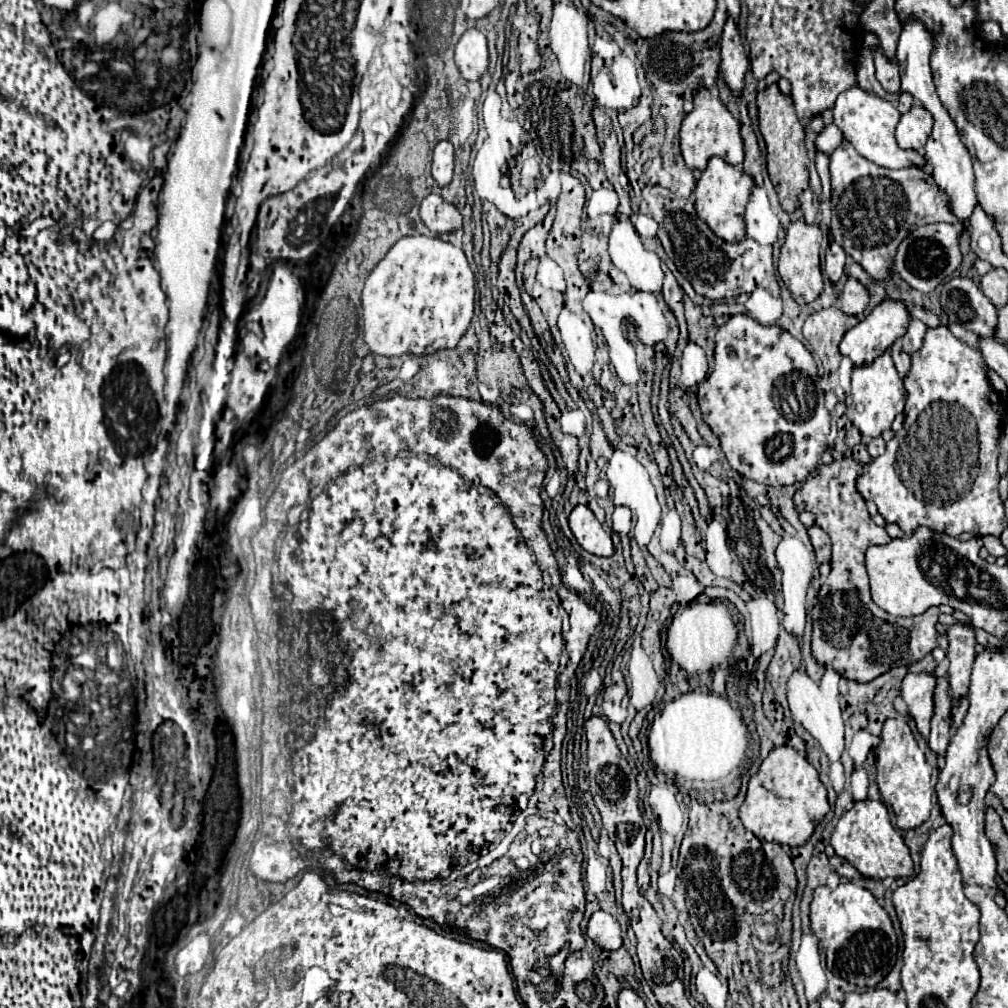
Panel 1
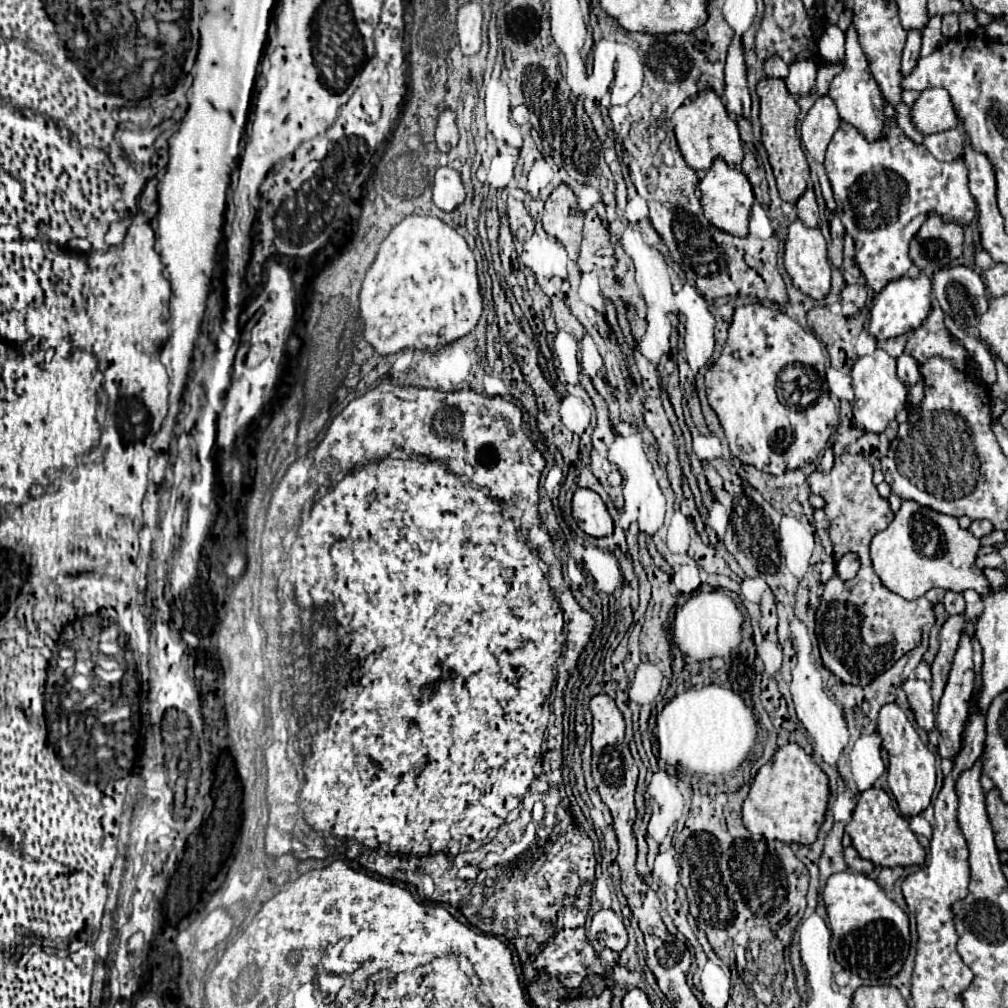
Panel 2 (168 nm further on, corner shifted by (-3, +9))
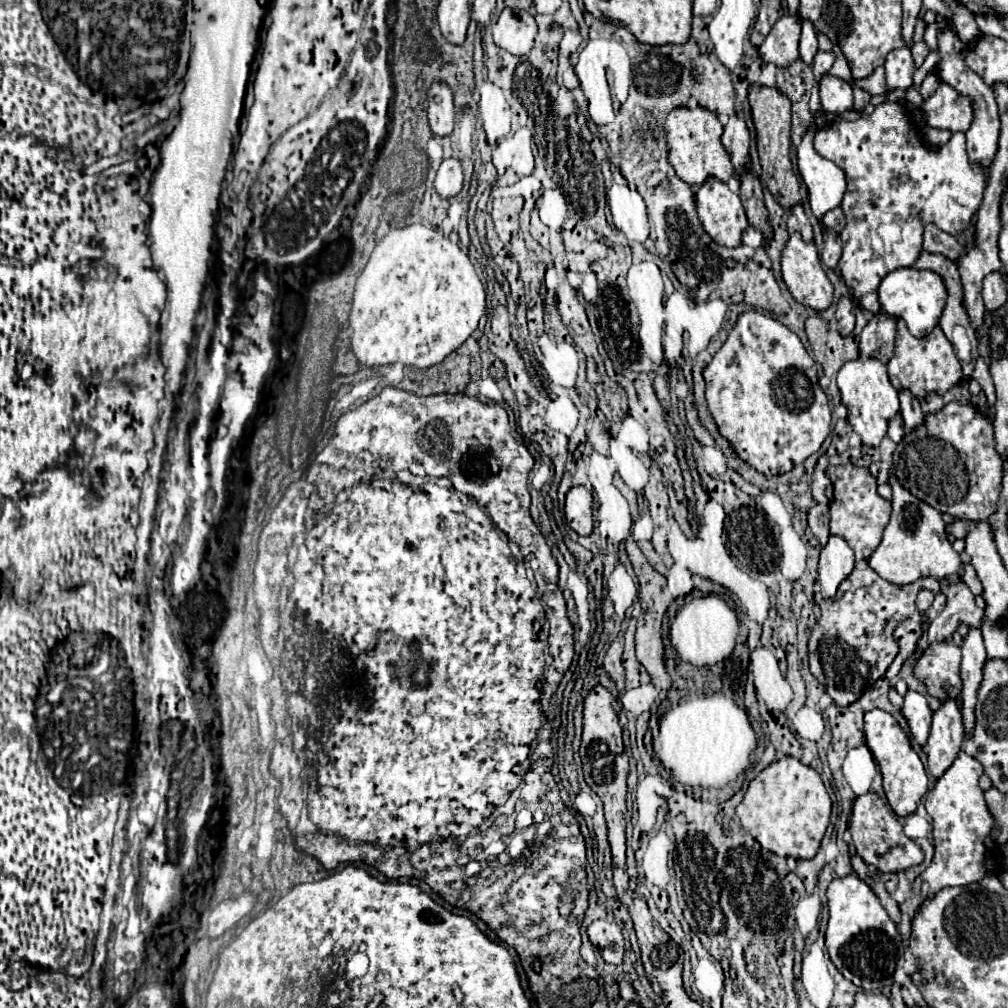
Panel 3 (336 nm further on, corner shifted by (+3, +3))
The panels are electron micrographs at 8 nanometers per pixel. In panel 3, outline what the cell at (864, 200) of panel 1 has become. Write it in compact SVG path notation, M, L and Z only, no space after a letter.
M900 103L876 105L872 115L866 115L856 121L832 121L824 125L814 135L814 147L822 157L836 163L844 171L848 181L848 189L840 203L840 209L846 217L846 225L840 233L844 251L838 263L838 271L856 301L864 309L878 313L880 303L876 297L876 289L880 281L888 273L902 267L912 267L916 263L916 257L922 253L922 231L928 223L936 223L942 231L950 235L958 235L970 227L986 187L984 169L968 161L964 133L954 133L952 139L938 149L928 147L918 137L908 113L904 111L904 105Z

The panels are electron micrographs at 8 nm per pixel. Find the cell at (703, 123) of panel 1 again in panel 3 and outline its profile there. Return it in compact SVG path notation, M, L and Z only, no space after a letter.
M676 107L668 113L664 131L666 131L666 143L668 143L668 161L676 169L676 175L682 181L690 185L702 185L708 177L716 177L728 183L730 175L734 173L734 165L720 141L722 125L714 111L706 107L696 107L696 109Z

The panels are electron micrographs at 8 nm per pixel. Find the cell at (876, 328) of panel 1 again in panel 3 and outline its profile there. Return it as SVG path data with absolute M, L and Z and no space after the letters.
M914 267L896 269L882 279L878 287L878 301L886 315L894 319L904 319L906 327L914 337L924 337L938 325L938 317L946 301L946 287L942 279L932 271L914 269Z

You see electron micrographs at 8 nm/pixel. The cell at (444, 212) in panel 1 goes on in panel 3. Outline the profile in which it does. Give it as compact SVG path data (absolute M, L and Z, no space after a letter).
M444 159L436 171L434 189L442 199L450 199L462 191L462 165L456 159Z

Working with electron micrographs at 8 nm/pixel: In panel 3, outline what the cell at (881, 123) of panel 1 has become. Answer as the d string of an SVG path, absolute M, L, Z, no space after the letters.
M824 75L820 79L820 103L824 111L834 113L834 115L852 111L854 109L852 87L838 77Z

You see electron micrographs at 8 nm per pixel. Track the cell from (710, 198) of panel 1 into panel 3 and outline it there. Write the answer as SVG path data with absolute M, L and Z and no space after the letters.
M708 177L696 193L696 211L704 225L704 231L708 231L708 235L716 243L726 245L726 247L738 247L742 243L742 233L748 229L744 205L742 205L740 195L730 191L730 187L726 183L722 183L716 177Z

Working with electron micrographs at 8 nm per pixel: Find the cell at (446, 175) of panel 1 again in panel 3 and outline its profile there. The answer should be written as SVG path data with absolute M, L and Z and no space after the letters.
M434 83L428 91L428 119L436 137L448 137L454 129L452 91L446 83Z

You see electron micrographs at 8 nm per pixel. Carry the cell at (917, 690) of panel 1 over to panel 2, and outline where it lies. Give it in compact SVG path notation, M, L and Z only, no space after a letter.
M908 679L904 681L902 689L908 695L908 703L910 709L914 711L916 723L924 729L924 731L932 731L935 723L935 713L933 712L933 699L931 695L931 686L926 681L918 681L918 679Z

